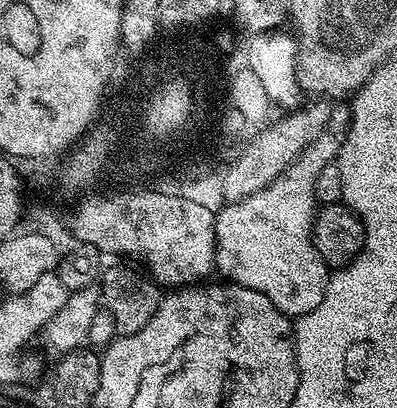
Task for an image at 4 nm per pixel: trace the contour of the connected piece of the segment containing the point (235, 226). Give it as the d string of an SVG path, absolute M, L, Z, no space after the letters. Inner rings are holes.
M326 130L304 148L297 160L275 182L271 182L263 190L241 200L226 203L222 212L216 213L217 222L217 263L216 271L222 272L226 281L242 284L251 290L259 290L271 298L273 305L284 316L296 318L315 310L319 302L323 302L323 294L327 290L327 282L331 269L323 257L316 252L312 242L312 226L315 209L318 207L315 198L315 178L319 178L319 170L323 166L334 163L341 150L342 137L336 136L332 130Z

